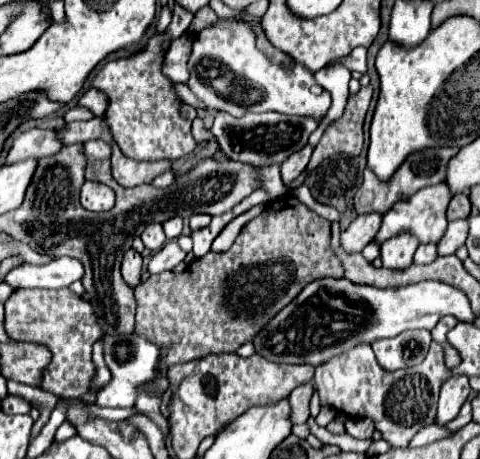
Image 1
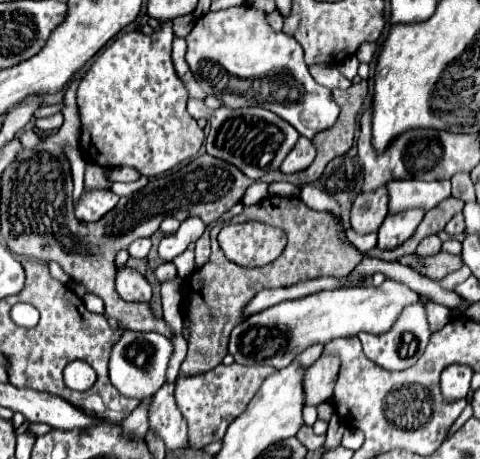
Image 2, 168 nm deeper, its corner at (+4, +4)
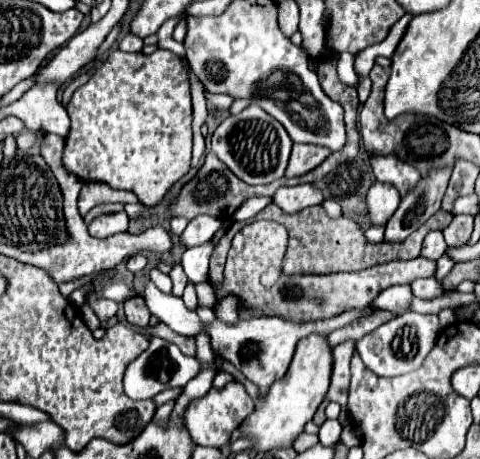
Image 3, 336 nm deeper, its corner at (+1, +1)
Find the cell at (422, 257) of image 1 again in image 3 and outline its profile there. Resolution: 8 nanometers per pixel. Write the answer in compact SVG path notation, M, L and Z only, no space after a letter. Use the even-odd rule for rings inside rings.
M431 231L427 237L425 237L425 241L423 241L423 251L421 251L421 255L423 257L427 257L427 259L439 259L443 253L445 253L445 249L447 249L447 243L445 243L445 239L443 239L443 233L441 231Z

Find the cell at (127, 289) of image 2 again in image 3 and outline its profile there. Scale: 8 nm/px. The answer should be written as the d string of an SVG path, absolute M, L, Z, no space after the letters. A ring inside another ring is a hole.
M135 295L133 299L127 299L127 303L125 303L125 317L129 323L133 323L137 327L145 327L151 319L151 313L149 313L145 301L139 295Z

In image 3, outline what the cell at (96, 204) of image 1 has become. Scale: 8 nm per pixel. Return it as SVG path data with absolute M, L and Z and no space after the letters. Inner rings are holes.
M117 211L117 213L107 213L107 215L99 215L89 223L89 233L93 237L107 237L107 235L115 235L119 231L127 231L129 225L129 217L125 211Z

